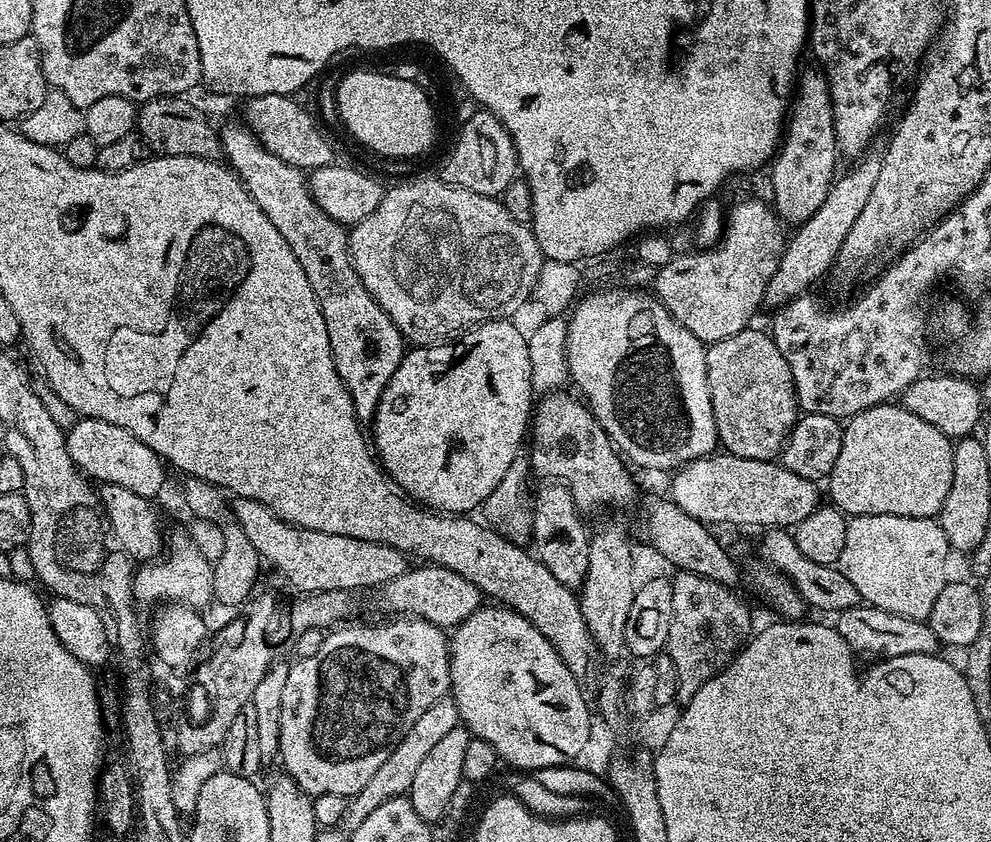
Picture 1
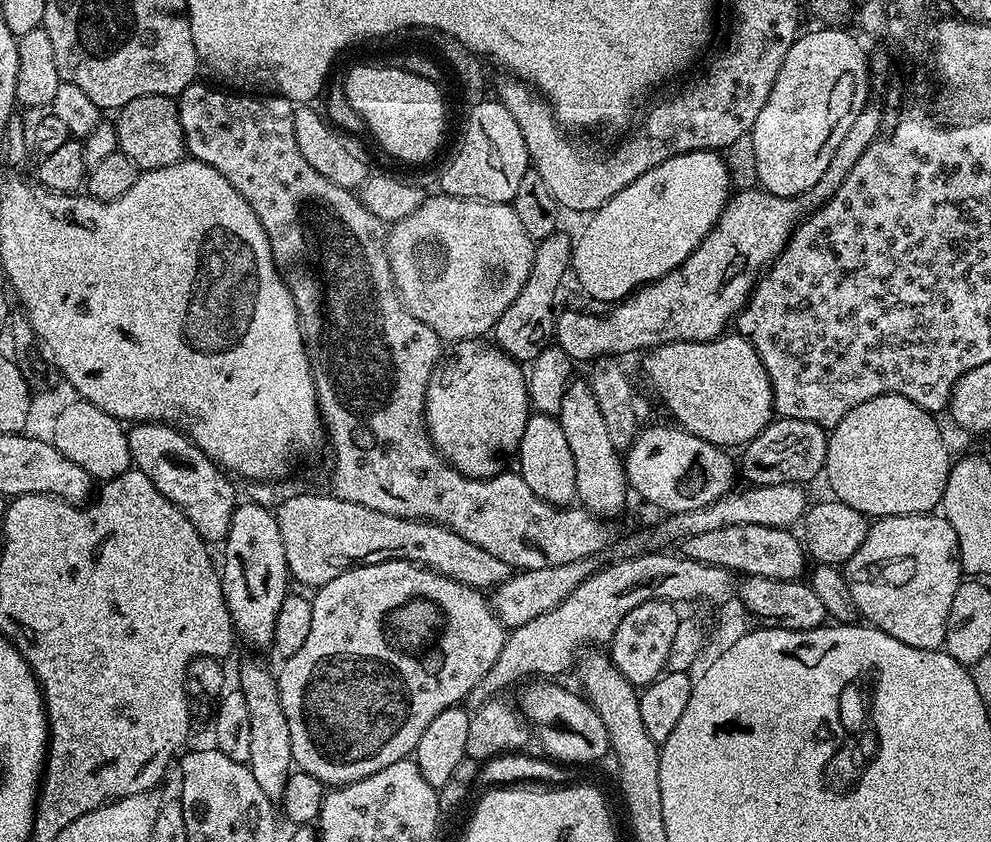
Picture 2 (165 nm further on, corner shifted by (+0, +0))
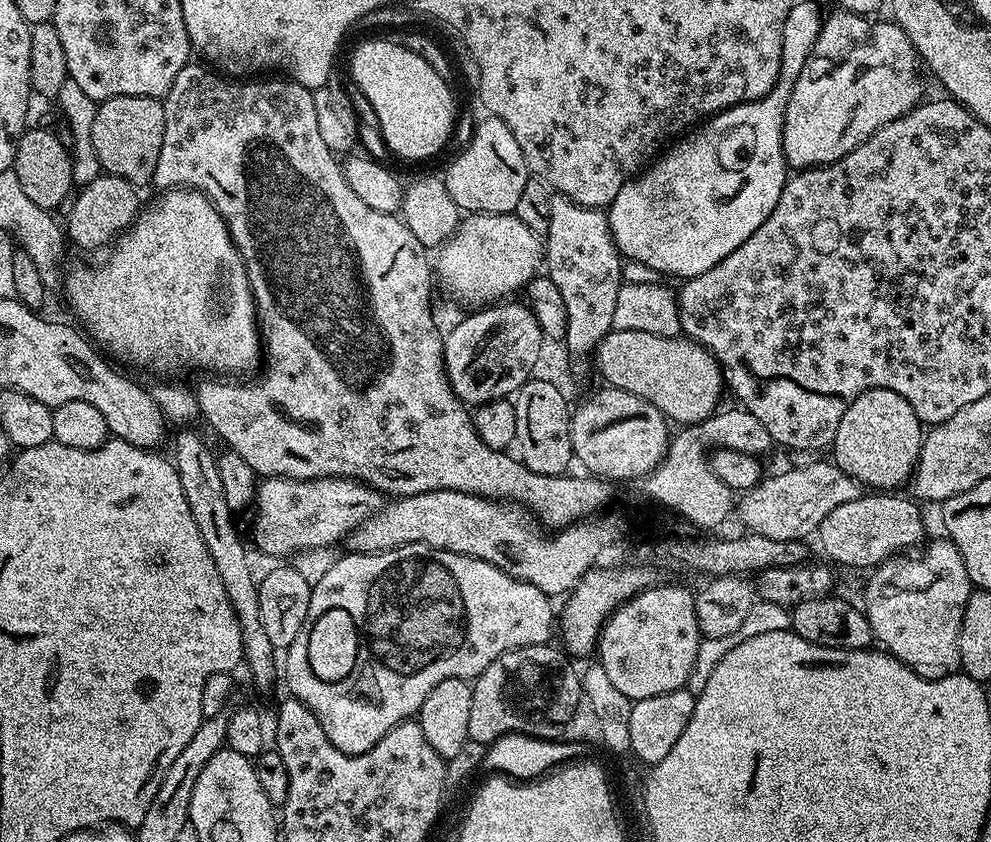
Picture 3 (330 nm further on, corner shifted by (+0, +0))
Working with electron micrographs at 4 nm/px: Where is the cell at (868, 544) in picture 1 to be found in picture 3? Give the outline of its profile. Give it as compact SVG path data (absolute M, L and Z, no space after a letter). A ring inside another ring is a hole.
M947 538L930 540L915 554L891 556L889 560L884 560L878 565L869 575L873 576L869 578L868 585L864 588L862 611L870 622L875 643L883 651L901 660L907 668L912 669L919 676L937 680L961 671L962 614L966 614L966 602L974 589L966 574L966 562L962 562L962 554L958 554L958 546L954 546Z

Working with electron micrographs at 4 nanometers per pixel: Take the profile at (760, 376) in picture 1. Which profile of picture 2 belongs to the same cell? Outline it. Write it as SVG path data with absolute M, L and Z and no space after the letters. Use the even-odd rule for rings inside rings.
M721 334L715 340L675 340L669 344L660 344L643 357L644 372L648 375L648 384L656 391L656 396L668 407L675 423L685 432L694 434L706 442L725 450L739 449L748 444L774 419L772 406L772 383L762 358L754 346L739 334Z

